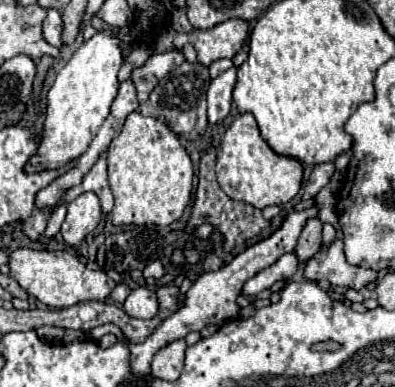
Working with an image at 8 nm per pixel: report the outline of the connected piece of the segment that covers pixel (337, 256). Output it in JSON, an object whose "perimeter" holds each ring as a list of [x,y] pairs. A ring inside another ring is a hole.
{"perimeter":[[[336,238],[328,248],[322,246],[308,262],[304,270],[304,278],[312,282],[328,280],[332,286],[346,286],[354,290],[366,288],[370,282],[374,282],[378,272],[370,268],[350,266],[344,258],[342,240]]]}

